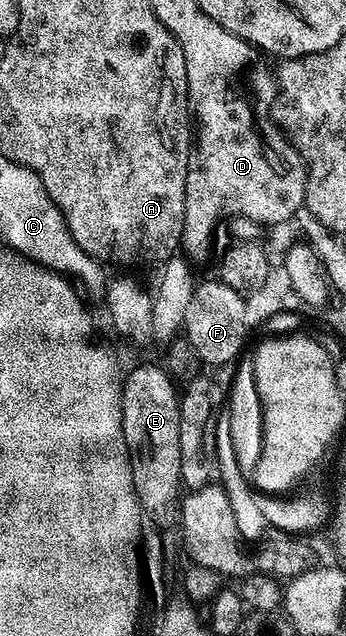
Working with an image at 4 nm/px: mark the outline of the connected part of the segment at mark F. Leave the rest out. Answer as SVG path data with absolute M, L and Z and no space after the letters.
M218 278L195 285L190 302L187 303L182 332L205 365L228 364L243 350L244 339L250 334L244 303L245 297L230 290L230 286L226 286Z

